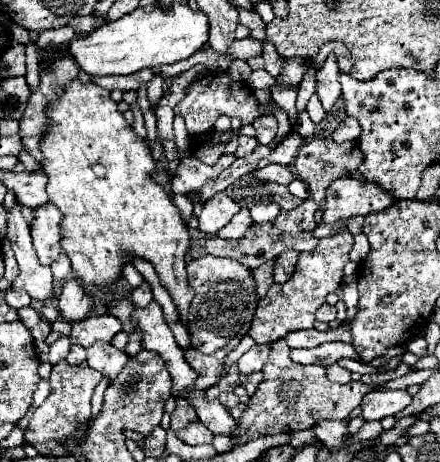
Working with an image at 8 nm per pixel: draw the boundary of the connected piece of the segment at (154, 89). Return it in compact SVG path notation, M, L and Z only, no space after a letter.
M155 76L155 80L151 80L149 86L147 86L147 98L149 98L149 104L153 108L157 108L159 100L161 100L161 94L163 94L161 86L163 86L163 78L161 76Z

